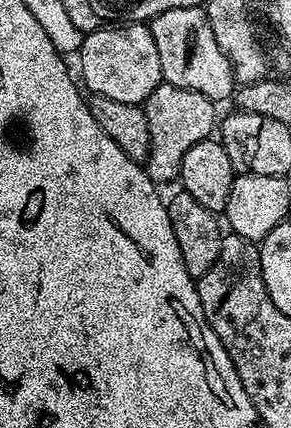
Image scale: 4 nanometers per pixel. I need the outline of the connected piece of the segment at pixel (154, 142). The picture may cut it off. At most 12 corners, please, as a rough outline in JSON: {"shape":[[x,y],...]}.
{"shape":[[161,83],[142,104],[149,179],[175,181],[216,132],[216,102]]}

